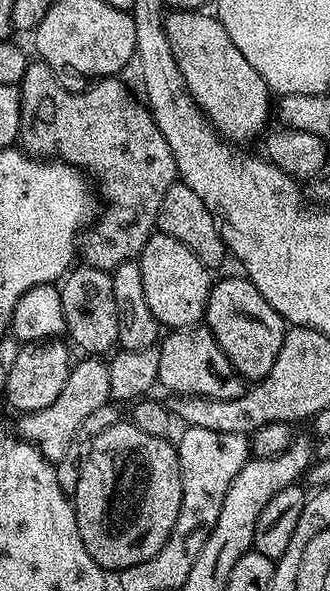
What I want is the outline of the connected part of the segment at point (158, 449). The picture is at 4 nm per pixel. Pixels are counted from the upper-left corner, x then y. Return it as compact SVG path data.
M120 422L109 426L101 434L97 434L89 444L91 449L85 452L79 466L77 490L73 493L77 530L81 530L81 542L85 542L85 550L89 550L89 558L97 562L99 567L108 573L115 574L129 566L137 566L137 562L149 562L165 546L173 526L177 522L177 514L183 505L183 491L181 490L181 470L179 469L179 449L170 439L153 438L153 434L145 434L137 430L137 426L130 422Z

